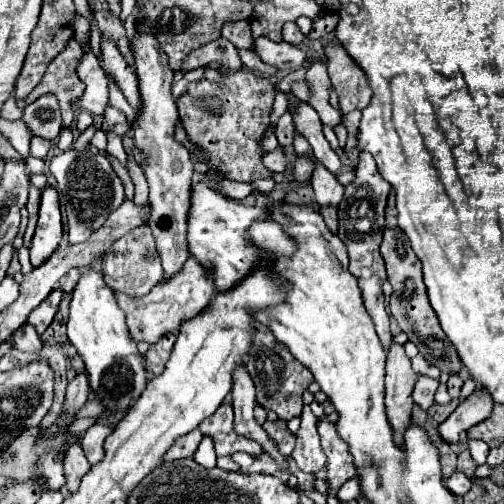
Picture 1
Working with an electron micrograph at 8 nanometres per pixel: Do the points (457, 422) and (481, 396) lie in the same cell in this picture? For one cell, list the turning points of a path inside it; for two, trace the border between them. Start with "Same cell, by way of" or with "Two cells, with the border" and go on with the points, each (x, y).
Same cell, by way of (471, 414)

